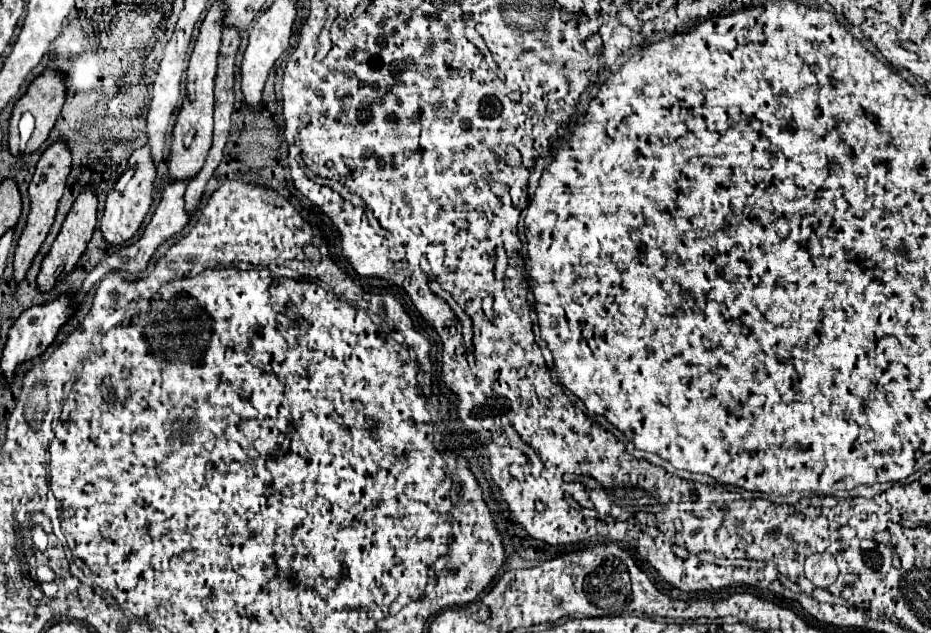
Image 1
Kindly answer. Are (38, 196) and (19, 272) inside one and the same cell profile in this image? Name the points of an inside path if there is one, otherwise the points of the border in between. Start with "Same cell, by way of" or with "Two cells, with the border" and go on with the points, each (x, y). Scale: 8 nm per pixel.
Same cell, by way of (31, 234)

